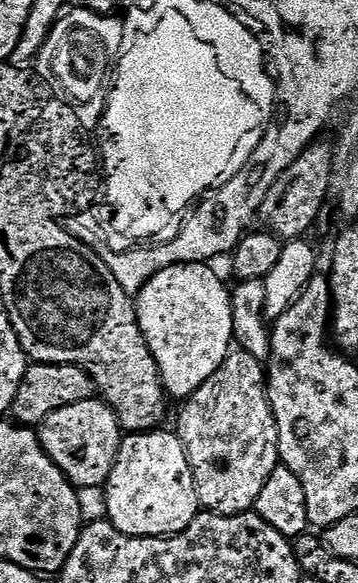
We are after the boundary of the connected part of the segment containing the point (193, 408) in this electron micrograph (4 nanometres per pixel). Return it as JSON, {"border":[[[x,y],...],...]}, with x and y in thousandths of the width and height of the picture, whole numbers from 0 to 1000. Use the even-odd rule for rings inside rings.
{"border":[[[651,599],[631,607],[628,616],[606,633],[542,672],[525,679],[503,693],[506,707],[494,712],[494,732],[489,731],[489,744],[500,758],[511,763],[511,770],[522,780],[528,801],[539,808],[539,837],[550,842],[550,861],[575,878],[603,880],[612,883],[668,883],[693,878],[709,868],[729,834],[751,816],[768,796],[777,792],[774,777],[774,744],[771,720],[763,717],[763,705],[751,700],[751,684],[746,679],[743,662],[735,659],[735,630],[732,624],[704,611],[701,605],[676,599]]]}

